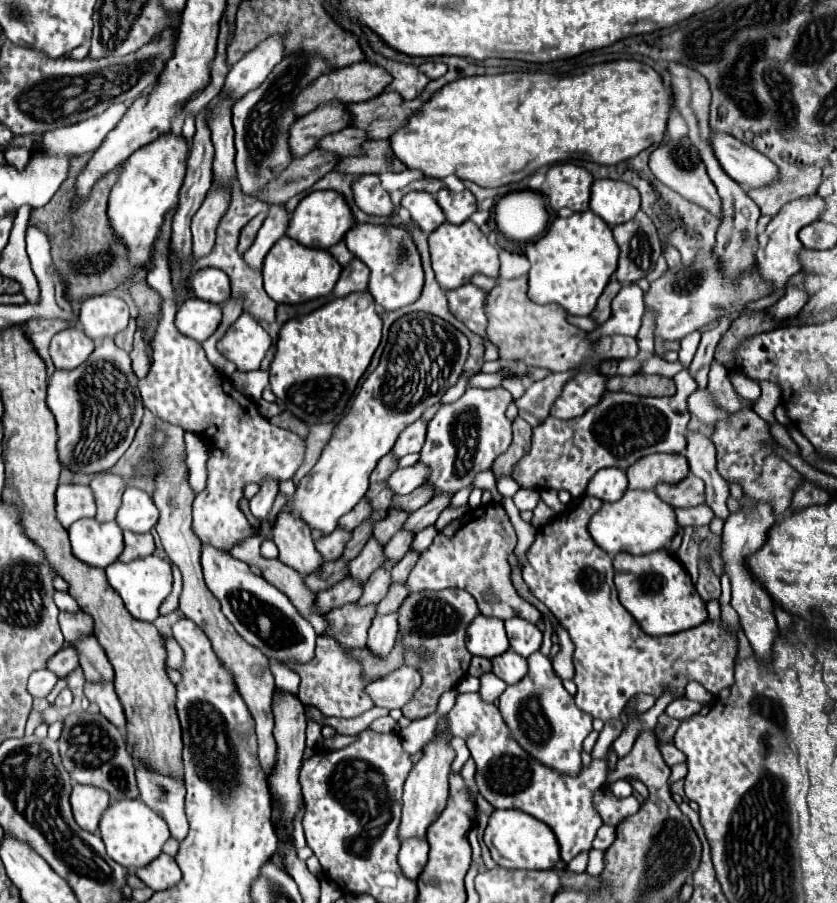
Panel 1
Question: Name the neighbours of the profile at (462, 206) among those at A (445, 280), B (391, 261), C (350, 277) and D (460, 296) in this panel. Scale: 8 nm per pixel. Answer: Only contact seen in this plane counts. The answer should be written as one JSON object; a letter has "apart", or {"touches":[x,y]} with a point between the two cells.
{"A":{"touches":[455,223]},"B":"apart","C":"apart","D":"apart"}

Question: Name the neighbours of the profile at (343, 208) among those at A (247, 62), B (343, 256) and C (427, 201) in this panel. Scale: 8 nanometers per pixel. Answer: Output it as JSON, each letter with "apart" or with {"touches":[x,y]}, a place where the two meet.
{"A":"apart","B":{"touches":[335,243]},"C":"apart"}

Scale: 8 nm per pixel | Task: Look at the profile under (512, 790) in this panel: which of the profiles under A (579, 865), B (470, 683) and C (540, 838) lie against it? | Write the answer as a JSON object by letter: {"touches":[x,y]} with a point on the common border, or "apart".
{"A":{"touches":[579,853]},"B":{"touches":[467,693]},"C":{"touches":[536,819]}}

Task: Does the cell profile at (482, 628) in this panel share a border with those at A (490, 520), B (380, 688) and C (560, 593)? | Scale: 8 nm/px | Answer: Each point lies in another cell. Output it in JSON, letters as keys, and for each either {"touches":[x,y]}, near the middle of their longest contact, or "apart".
{"A":{"touches":[492,617]},"B":"apart","C":"apart"}

